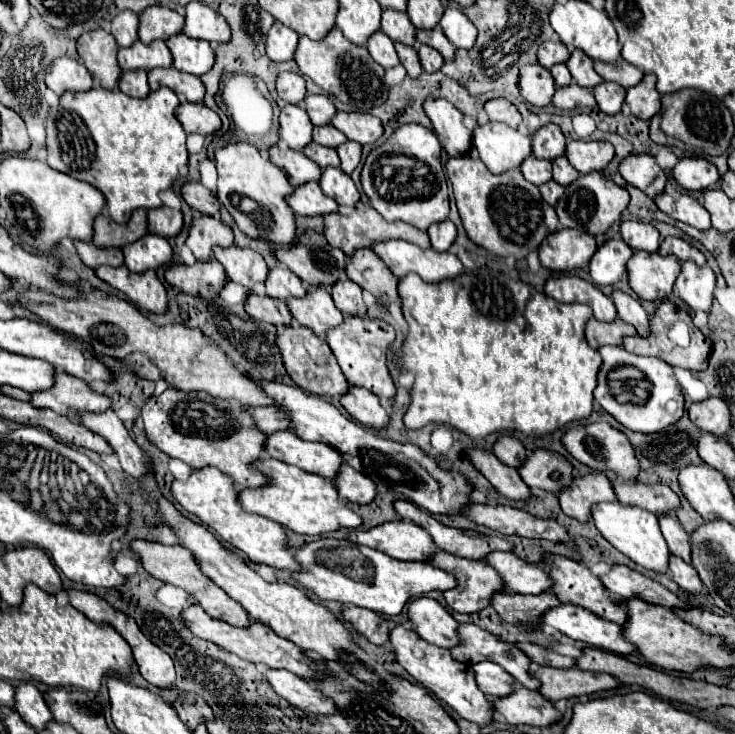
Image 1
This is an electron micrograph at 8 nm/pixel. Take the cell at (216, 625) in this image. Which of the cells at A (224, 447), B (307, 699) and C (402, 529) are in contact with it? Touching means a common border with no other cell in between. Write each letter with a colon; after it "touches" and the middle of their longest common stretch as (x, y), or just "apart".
A: apart
B: touches (287, 670)
C: apart

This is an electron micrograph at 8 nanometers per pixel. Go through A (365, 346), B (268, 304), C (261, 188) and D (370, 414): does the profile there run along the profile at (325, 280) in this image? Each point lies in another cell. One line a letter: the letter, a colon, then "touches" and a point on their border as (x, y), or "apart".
A: apart
B: apart
C: touches (287, 246)
D: apart

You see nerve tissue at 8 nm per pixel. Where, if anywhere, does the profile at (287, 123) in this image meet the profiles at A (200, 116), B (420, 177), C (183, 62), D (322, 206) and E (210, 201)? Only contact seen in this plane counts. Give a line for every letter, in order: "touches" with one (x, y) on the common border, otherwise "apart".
A: apart
B: apart
C: apart
D: apart
E: apart

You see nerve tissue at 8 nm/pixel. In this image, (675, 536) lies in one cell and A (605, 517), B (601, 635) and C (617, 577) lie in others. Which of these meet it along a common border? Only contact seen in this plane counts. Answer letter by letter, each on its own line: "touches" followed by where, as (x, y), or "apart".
A: touches (663, 535)
B: apart
C: apart

